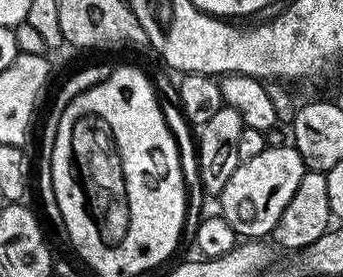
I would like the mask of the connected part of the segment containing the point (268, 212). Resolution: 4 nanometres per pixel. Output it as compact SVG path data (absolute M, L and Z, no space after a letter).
M266 146L265 151L259 153L259 157L251 157L251 161L239 164L235 173L231 173L231 181L227 181L219 196L219 214L231 225L231 229L235 229L238 237L261 241L272 236L275 221L279 221L283 209L287 209L287 201L291 201L291 196L306 170L303 157L299 157L296 147Z

